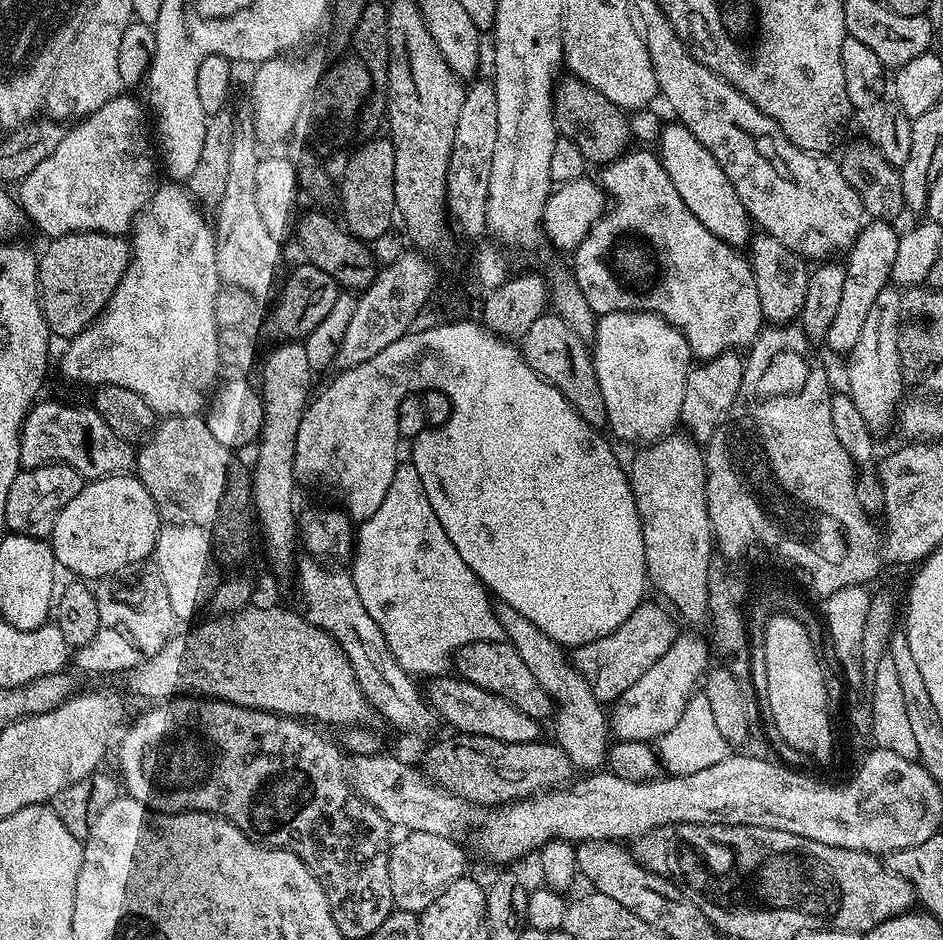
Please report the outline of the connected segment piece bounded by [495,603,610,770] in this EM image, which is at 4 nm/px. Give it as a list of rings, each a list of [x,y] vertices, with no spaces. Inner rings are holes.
[[[497,603],[495,610],[498,622],[504,628],[507,643],[515,648],[522,662],[530,666],[530,674],[534,674],[538,686],[542,686],[542,690],[546,690],[546,694],[554,702],[555,743],[559,744],[560,749],[570,758],[573,769],[603,769],[610,747],[610,720],[606,715],[605,705],[597,700],[587,678],[576,669],[565,645],[554,642],[550,634],[538,630],[538,626],[530,622],[530,618],[518,614],[518,610],[514,610],[509,604]]]

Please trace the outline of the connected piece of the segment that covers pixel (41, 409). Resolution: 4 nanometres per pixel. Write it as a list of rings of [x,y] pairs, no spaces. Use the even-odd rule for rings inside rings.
[[[44,400],[33,404],[20,428],[20,467],[37,468],[47,464],[65,464],[84,477],[85,481],[100,480],[103,476],[118,476],[133,471],[137,453],[129,441],[118,438],[95,408],[75,408],[72,404],[59,404]]]

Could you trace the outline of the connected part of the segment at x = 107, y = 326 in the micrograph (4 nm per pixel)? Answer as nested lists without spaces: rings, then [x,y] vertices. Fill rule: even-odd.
[[[164,182],[157,187],[156,193],[152,196],[152,203],[146,209],[146,215],[139,221],[138,227],[135,229],[135,232],[137,231],[136,237],[131,237],[132,257],[128,263],[126,274],[122,274],[122,282],[118,282],[110,302],[104,307],[99,318],[89,328],[82,330],[67,341],[68,349],[65,350],[64,357],[60,360],[60,372],[66,379],[73,380],[76,384],[92,384],[91,386],[109,384],[110,386],[123,386],[126,390],[134,390],[134,394],[142,394],[142,398],[146,398],[146,402],[152,407],[153,412],[161,417],[194,416],[205,411],[210,400],[210,393],[218,384],[216,376],[221,375],[220,363],[218,362],[220,328],[217,327],[215,320],[214,304],[219,298],[222,285],[216,261],[216,234],[213,225],[209,221],[207,224],[203,215],[205,216],[205,213],[189,196],[187,187],[176,182]]]

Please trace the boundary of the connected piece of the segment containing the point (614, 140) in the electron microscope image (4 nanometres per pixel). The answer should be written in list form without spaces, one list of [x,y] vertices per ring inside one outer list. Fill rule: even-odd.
[[[571,74],[565,75],[552,93],[552,105],[557,133],[570,142],[571,147],[583,155],[589,165],[606,165],[629,151],[631,144],[628,143],[633,143],[634,137],[625,109],[610,102],[610,98],[598,94],[594,86],[586,86],[586,82]]]

